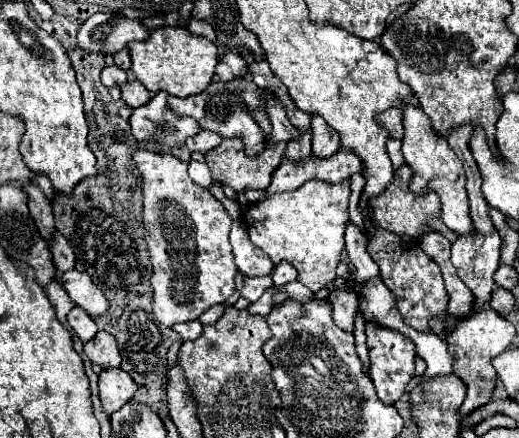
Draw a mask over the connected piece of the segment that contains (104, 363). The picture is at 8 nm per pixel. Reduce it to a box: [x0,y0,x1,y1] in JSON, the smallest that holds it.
[84,331,120,367]

